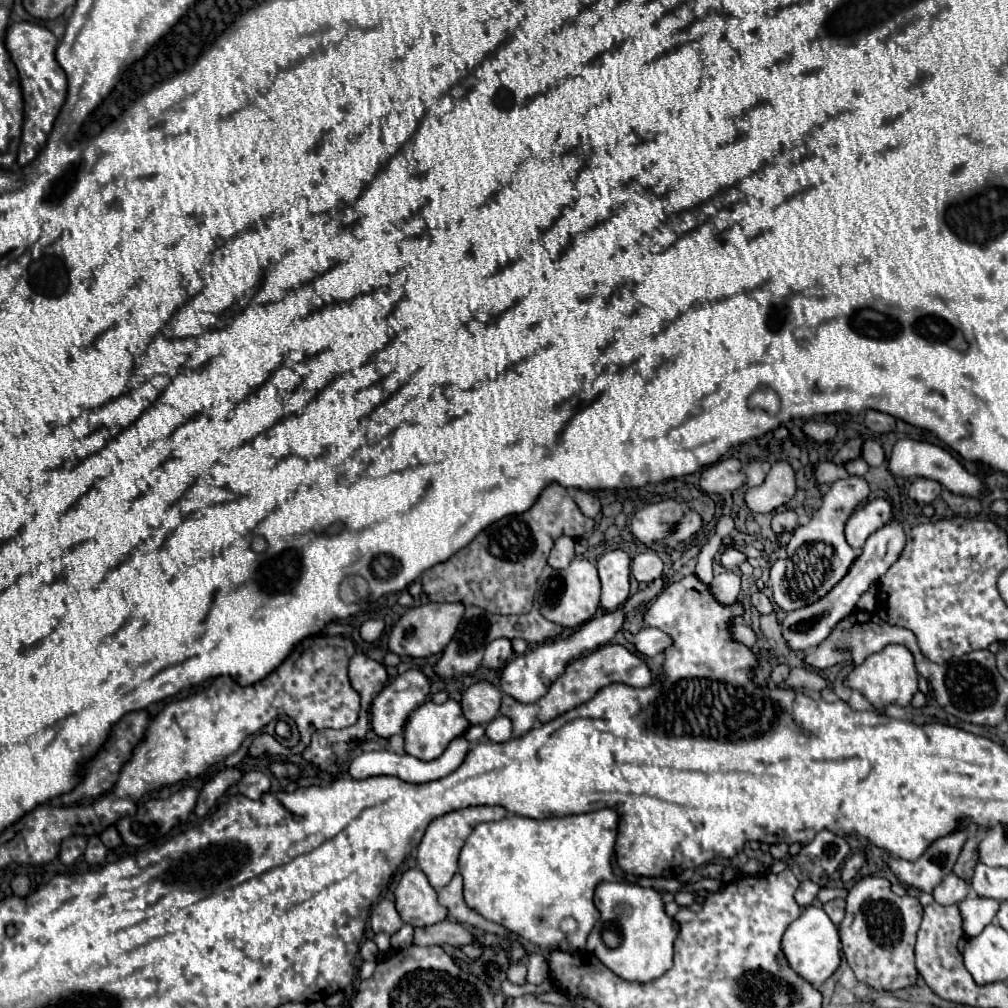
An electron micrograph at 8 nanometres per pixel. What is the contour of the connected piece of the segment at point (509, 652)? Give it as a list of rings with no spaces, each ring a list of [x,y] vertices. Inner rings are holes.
[[[497,638],[497,640],[493,640],[493,642],[485,648],[483,666],[485,666],[485,668],[491,668],[491,670],[501,670],[513,656],[515,656],[515,652],[513,652],[513,648],[511,648],[511,640],[507,640],[507,638]]]

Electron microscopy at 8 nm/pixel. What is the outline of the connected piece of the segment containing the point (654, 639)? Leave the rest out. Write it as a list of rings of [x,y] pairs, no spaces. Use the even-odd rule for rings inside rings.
[[[643,628],[639,634],[625,634],[629,642],[635,644],[635,648],[643,654],[643,656],[655,656],[655,654],[661,654],[665,652],[673,640],[669,634],[665,634],[663,630],[657,630],[657,628]]]

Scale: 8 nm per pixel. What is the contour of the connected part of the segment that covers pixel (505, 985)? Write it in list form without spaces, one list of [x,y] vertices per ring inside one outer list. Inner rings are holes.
[[[508,980],[502,982],[501,989],[505,997],[511,998],[516,998],[523,994],[537,994],[537,992],[521,992],[521,986],[512,984]]]

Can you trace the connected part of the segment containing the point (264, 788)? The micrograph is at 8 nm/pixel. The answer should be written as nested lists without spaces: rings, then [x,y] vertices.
[[[251,770],[247,774],[243,774],[243,778],[239,780],[239,792],[251,800],[259,800],[265,792],[269,792],[271,788],[271,780],[267,774],[259,772],[259,770]]]

